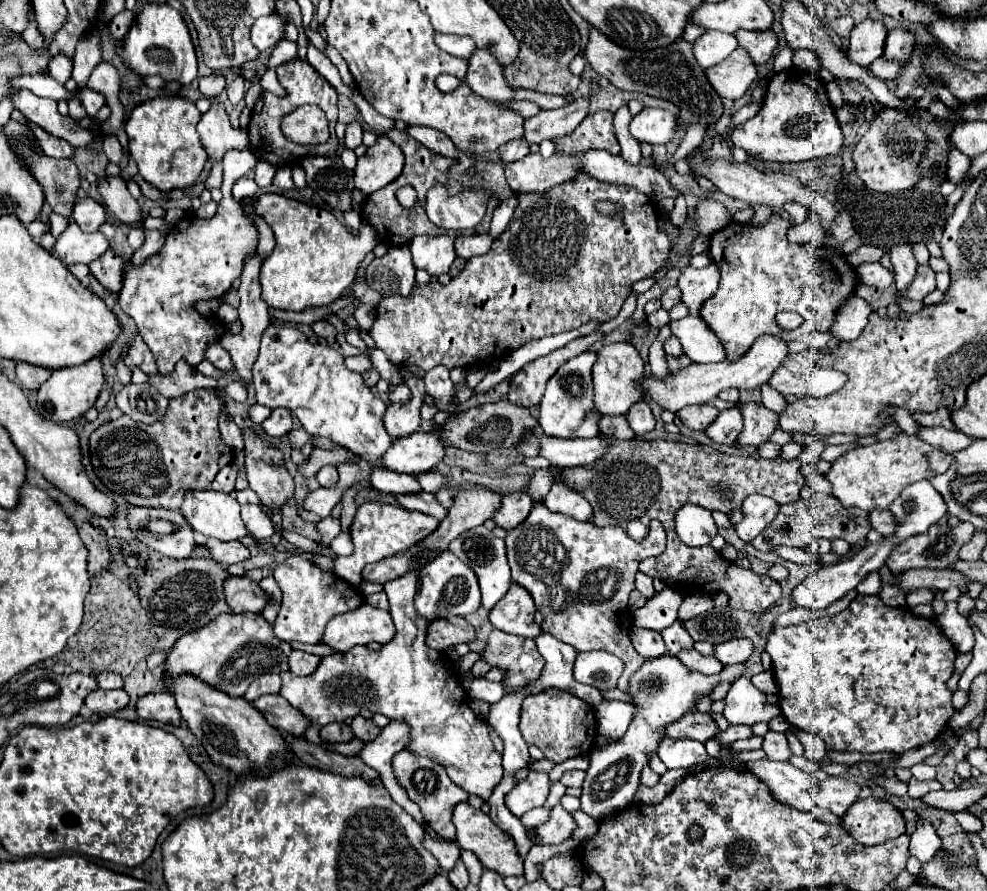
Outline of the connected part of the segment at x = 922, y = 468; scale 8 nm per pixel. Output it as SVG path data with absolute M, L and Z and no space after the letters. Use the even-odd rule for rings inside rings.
M901 433L891 441L877 441L873 445L847 451L845 455L835 459L825 477L831 481L833 495L841 501L841 505L859 507L863 511L889 509L889 505L895 501L895 497L899 497L903 487L945 473L951 461L953 455L947 455L917 437Z

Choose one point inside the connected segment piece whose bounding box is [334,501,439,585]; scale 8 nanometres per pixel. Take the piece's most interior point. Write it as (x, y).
(380, 530)

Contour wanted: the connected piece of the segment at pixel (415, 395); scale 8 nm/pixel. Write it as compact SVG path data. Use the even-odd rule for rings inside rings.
M419 377L403 379L411 389L411 399L407 403L391 403L383 415L383 425L391 439L401 439L421 429L419 409L423 405L425 385Z

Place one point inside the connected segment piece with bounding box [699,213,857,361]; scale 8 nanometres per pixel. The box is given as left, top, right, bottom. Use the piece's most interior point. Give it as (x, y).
(778, 275)

